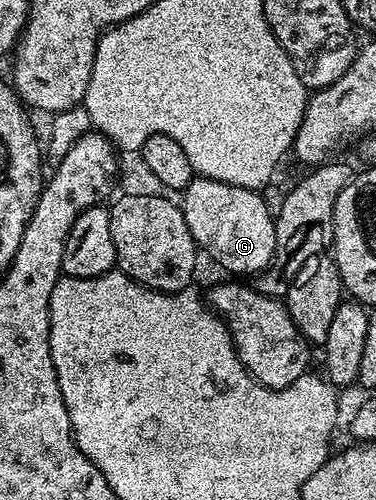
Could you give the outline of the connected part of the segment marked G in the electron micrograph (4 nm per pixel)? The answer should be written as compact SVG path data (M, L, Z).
M196 176L182 190L184 200L179 201L179 206L184 211L186 226L190 226L190 234L194 238L197 249L204 252L216 264L221 264L228 272L233 272L233 277L249 278L267 268L274 258L274 246L276 245L276 222L273 209L268 209L268 204L263 200L259 191L242 186L230 186L226 182L211 180L205 176Z

